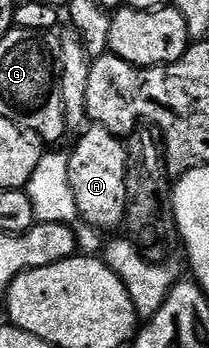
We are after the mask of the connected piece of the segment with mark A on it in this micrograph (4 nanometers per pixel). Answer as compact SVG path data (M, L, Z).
M92 124L84 132L85 134L77 140L72 154L67 155L70 188L74 192L74 204L78 204L81 219L89 222L95 230L107 232L116 225L119 227L124 221L124 181L128 151L125 143L117 135L110 133L105 126Z

